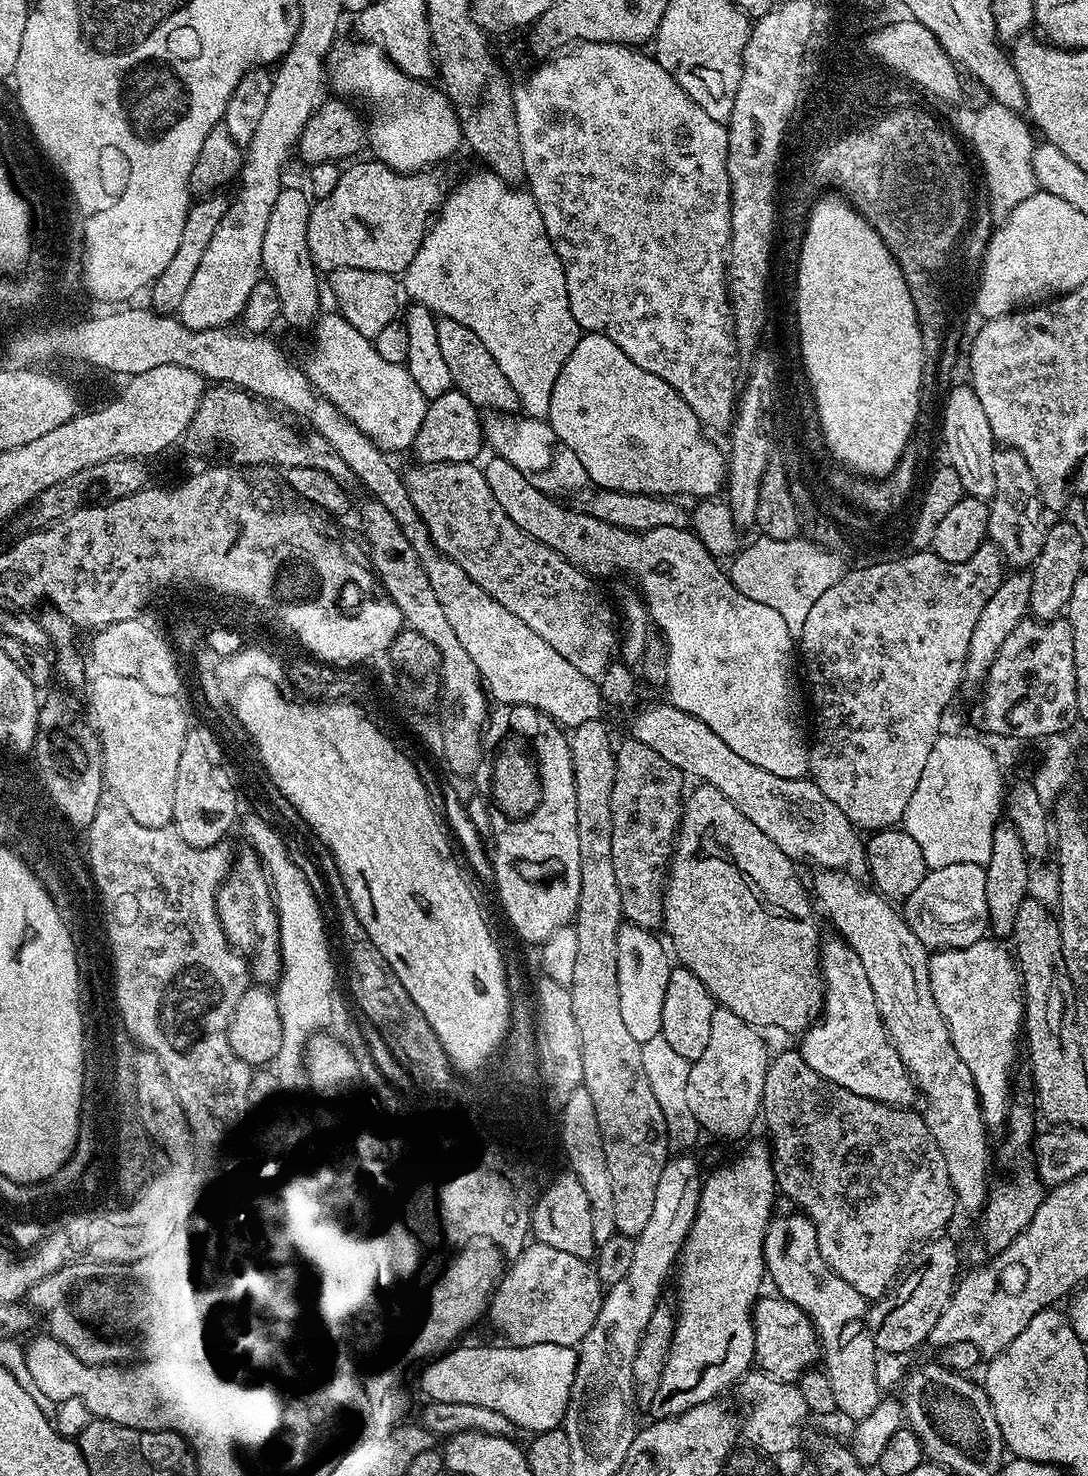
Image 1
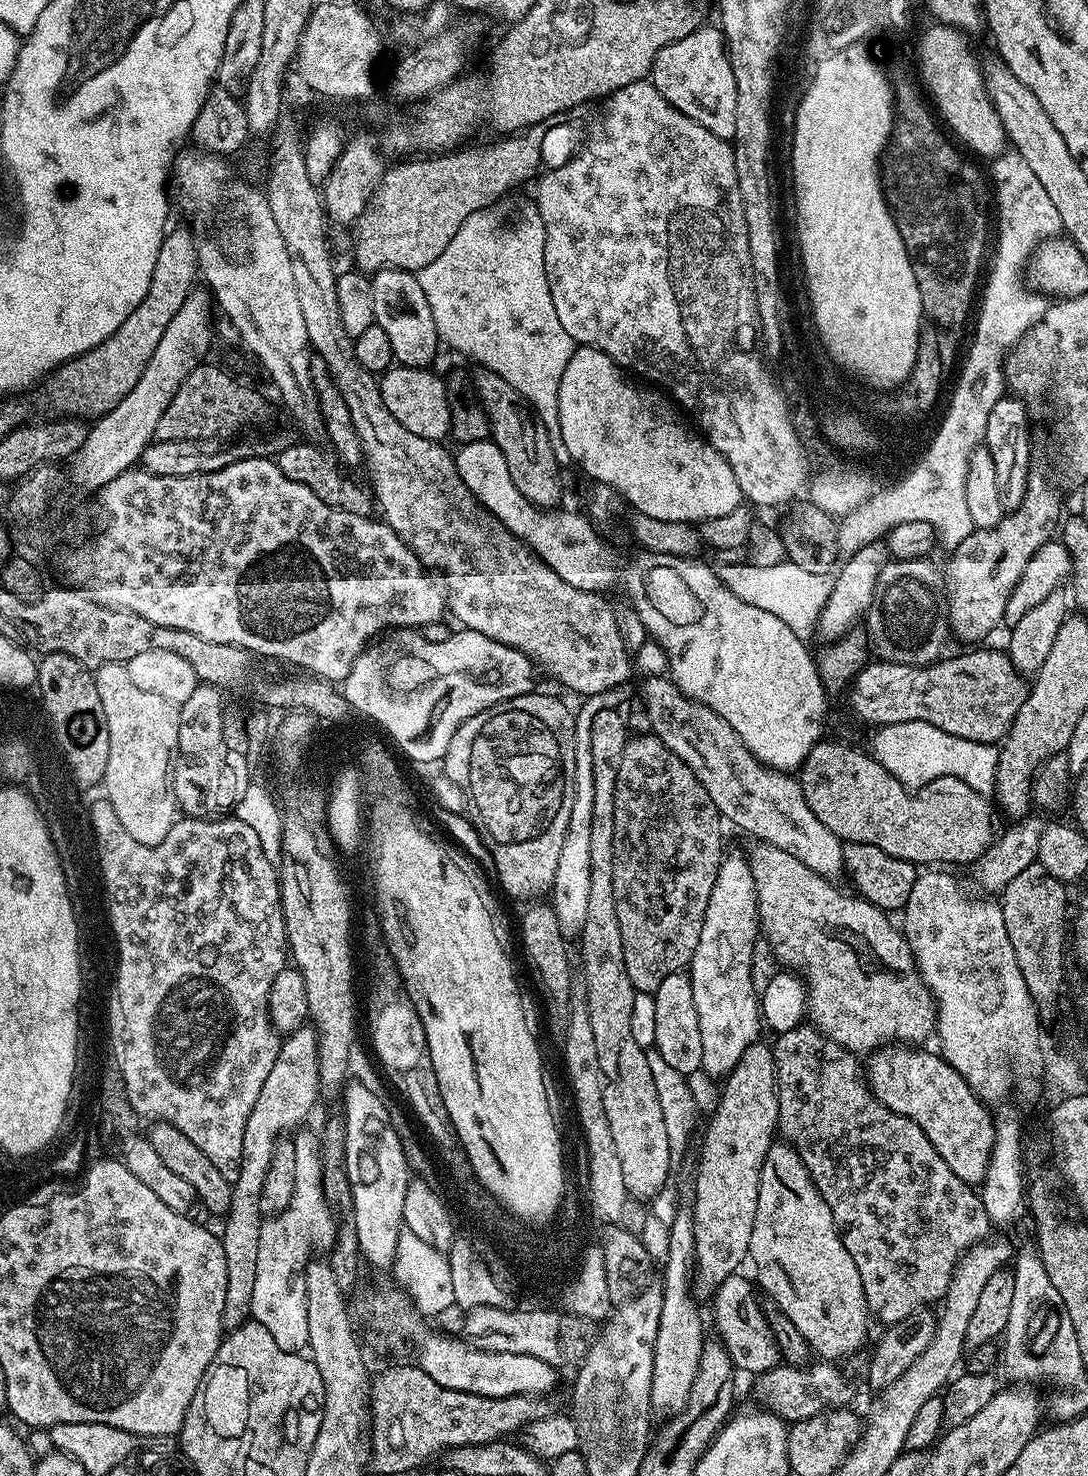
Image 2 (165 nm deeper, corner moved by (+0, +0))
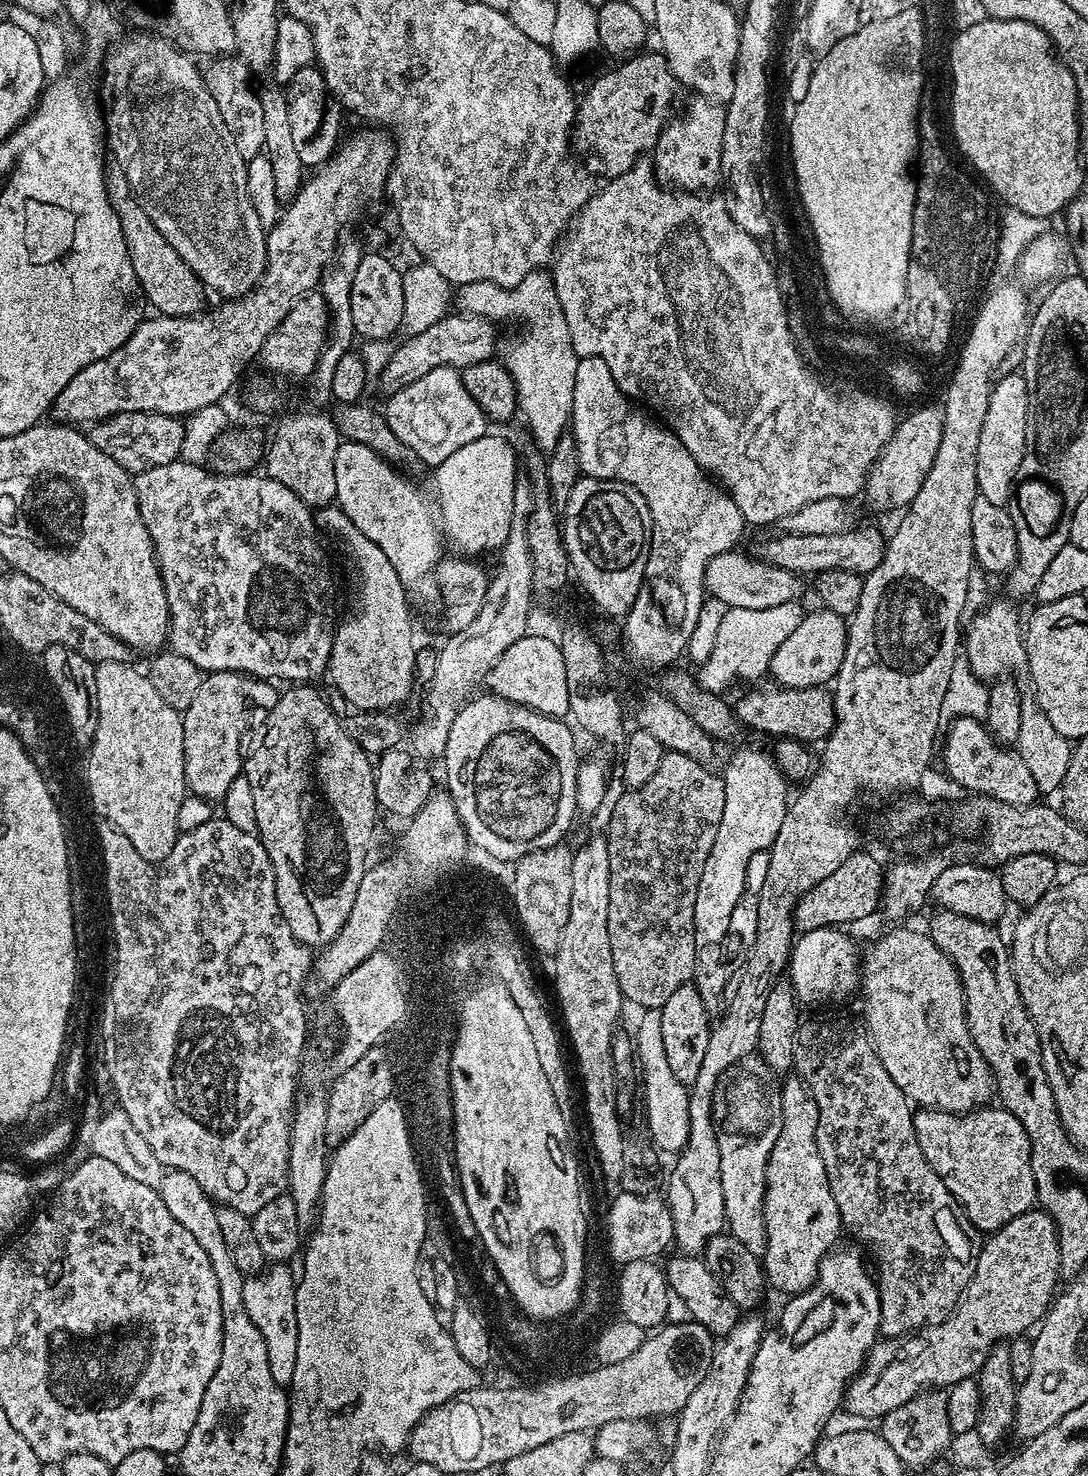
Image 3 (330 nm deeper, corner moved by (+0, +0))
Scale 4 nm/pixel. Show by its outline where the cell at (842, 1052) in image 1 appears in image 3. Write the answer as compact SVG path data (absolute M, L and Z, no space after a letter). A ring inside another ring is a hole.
M981 1106L971 1112L933 1112L920 1110L912 1117L914 1134L918 1138L918 1146L922 1146L922 1154L926 1154L926 1162L946 1182L946 1190L954 1194L954 1198L964 1208L968 1221L981 1234L998 1231L1006 1222L1018 1218L1018 1214L1033 1211L1036 1204L1036 1183L1034 1170L1030 1166L1030 1138L1026 1130L1022 1130L1022 1122L1014 1118L1002 1106Z

